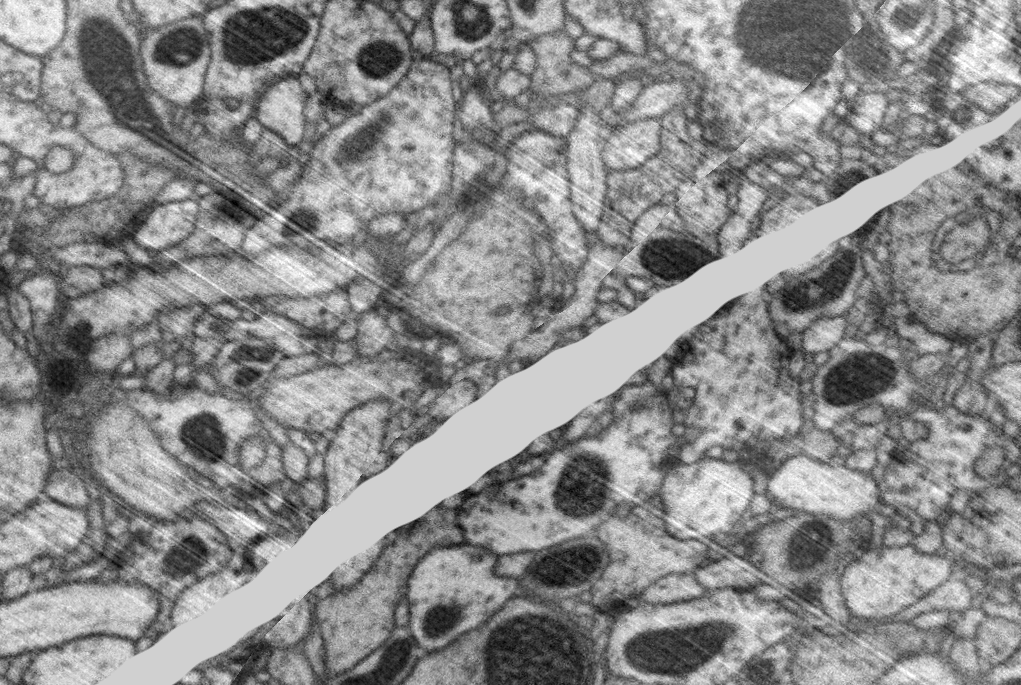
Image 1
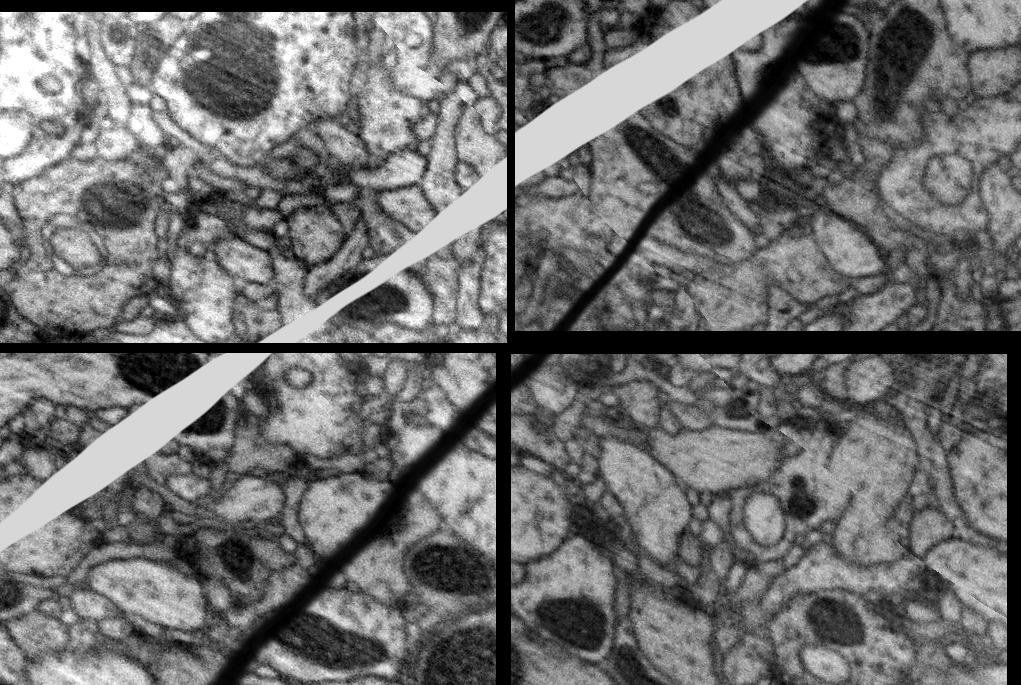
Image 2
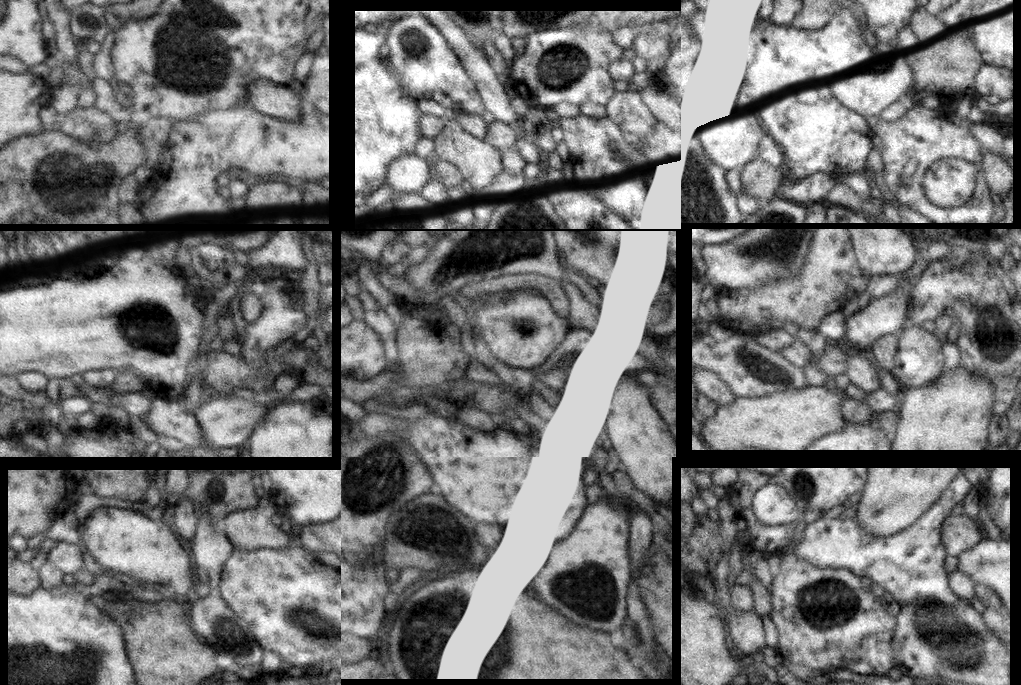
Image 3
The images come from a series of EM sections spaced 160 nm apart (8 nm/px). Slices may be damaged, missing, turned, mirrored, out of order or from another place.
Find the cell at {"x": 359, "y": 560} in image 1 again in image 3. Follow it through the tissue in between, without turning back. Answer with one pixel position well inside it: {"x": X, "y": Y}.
{"x": 657, "y": 463}

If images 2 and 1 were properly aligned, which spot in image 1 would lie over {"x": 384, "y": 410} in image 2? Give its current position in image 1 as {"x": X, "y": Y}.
{"x": 668, "y": 396}

